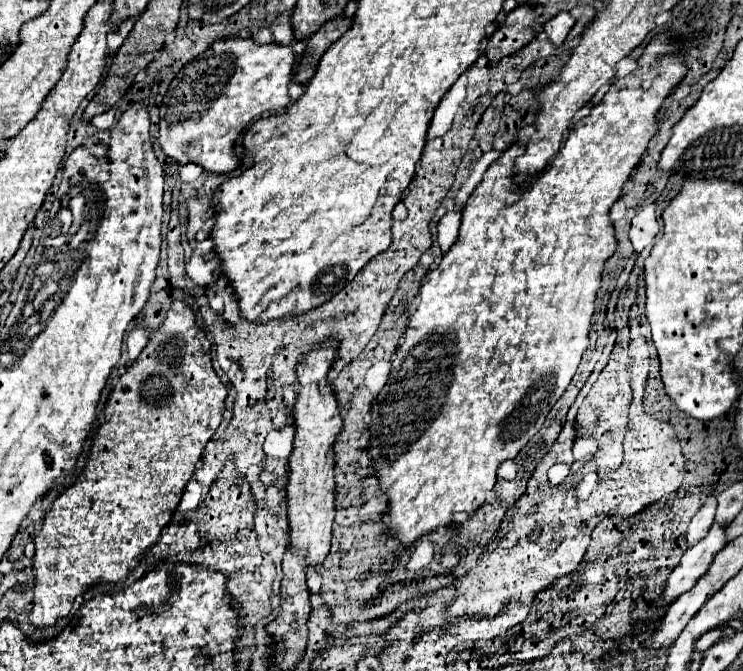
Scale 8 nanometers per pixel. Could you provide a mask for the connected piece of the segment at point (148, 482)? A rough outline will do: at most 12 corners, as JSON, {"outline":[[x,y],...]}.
{"outline":[[174,302],[34,538],[32,626],[172,520],[226,386]]}

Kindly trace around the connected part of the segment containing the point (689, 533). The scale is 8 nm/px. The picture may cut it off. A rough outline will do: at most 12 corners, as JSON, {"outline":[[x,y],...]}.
{"outline":[[712,490],[692,518],[688,546],[708,534],[716,512],[716,490]]}

